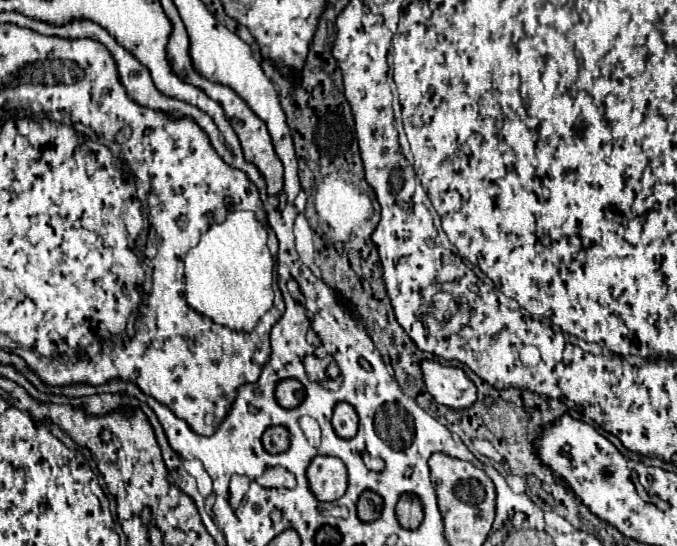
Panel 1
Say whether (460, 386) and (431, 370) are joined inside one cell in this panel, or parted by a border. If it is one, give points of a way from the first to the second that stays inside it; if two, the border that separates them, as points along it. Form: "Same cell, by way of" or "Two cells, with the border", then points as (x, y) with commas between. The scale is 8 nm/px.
Same cell, by way of (460, 383)

